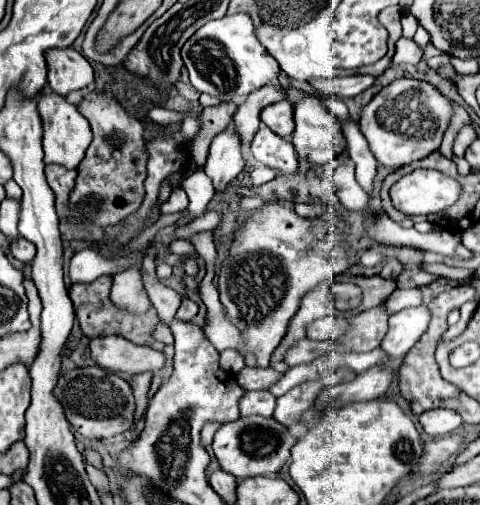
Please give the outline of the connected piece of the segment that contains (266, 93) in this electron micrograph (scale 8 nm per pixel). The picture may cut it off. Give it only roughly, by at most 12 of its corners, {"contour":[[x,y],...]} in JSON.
{"contour":[[273,85],[251,93],[235,111],[233,127],[243,145],[259,131],[263,107],[281,101]]}

